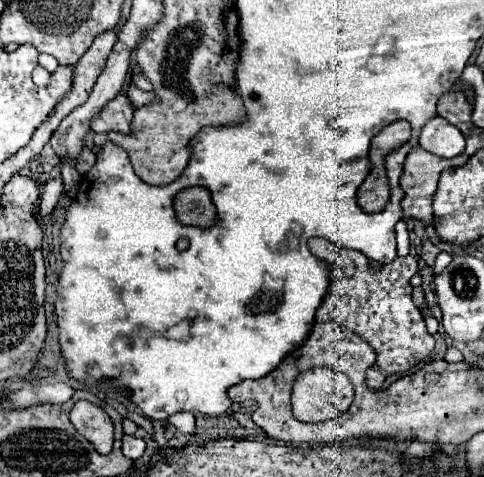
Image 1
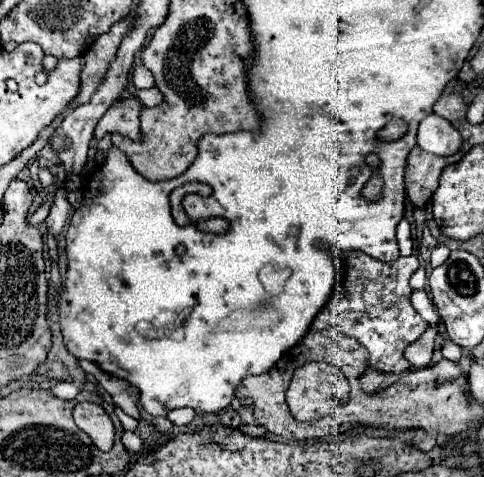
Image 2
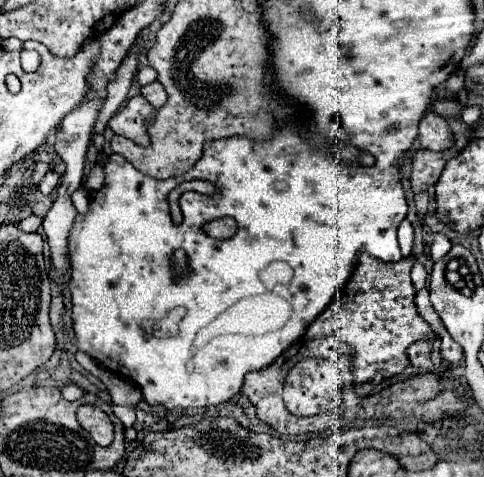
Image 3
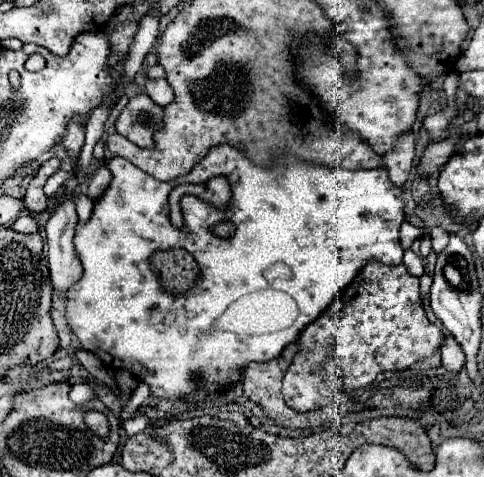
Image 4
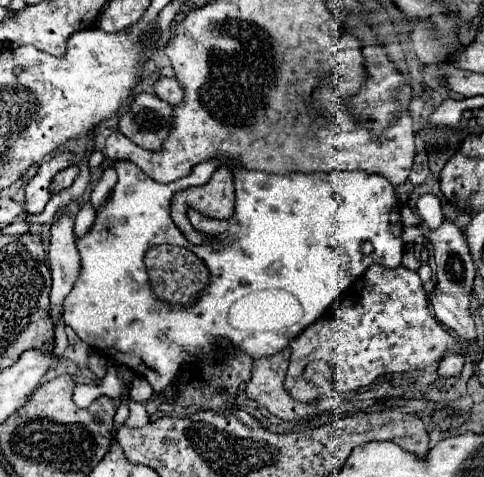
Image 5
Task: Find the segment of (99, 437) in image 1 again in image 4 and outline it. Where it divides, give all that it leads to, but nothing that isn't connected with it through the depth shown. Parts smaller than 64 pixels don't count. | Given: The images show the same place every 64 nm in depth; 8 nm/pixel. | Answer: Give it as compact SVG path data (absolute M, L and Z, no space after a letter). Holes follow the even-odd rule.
M90 410L84 414L84 422L88 424L88 428L92 432L96 432L96 436L100 436L102 440L108 436L110 432L110 424L108 424L108 418L102 414L102 412L96 412L96 410Z

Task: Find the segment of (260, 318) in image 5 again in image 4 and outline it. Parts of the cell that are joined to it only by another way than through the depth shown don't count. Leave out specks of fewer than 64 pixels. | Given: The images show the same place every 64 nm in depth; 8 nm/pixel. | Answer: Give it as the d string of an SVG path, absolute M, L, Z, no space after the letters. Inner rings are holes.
M220 144L220 146L212 146L208 150L208 154L186 176L176 178L176 180L168 180L168 182L154 180L152 176L148 176L146 172L142 172L140 168L136 168L134 164L130 164L124 158L112 158L108 162L108 170L112 172L110 186L94 202L92 216L86 222L78 222L78 226L76 226L74 248L76 248L76 254L80 258L80 264L84 268L84 272L82 272L82 278L76 284L72 284L72 288L68 288L68 304L66 304L68 324L70 324L72 332L76 334L76 338L82 342L84 350L96 354L112 370L128 370L140 382L148 384L152 396L156 396L156 398L164 398L164 400L170 400L170 402L194 402L196 404L196 402L214 400L224 390L228 392L230 388L234 388L242 380L240 376L242 376L246 364L250 364L250 362L268 362L268 360L276 358L288 344L292 344L300 336L300 332L310 322L314 322L320 316L320 312L324 312L324 308L328 308L328 304L334 300L334 296L354 280L354 276L360 272L360 268L368 260L378 260L382 264L400 264L404 256L404 250L402 250L400 240L398 240L398 230L400 230L400 224L404 220L402 188L398 188L390 182L388 170L384 170L382 166L372 168L372 170L344 170L344 168L332 168L332 166L322 166L322 164L314 164L314 162L304 162L298 156L290 154L290 152L278 152L276 154L276 164L270 166L270 168L264 168L264 166L252 164L240 148L230 146L230 144ZM214 176L226 176L228 178L230 188L232 188L230 206L224 208L224 210L212 210L212 224L210 224L210 218L206 218L206 224L196 220L194 224L186 224L184 228L174 228L170 224L170 216L168 216L168 194L170 194L170 190L176 184L204 182L204 180L210 180ZM220 220L232 220L236 224L236 234L232 238L222 240L222 238L214 236L212 232L208 232L208 228L218 224ZM176 246L184 246L184 250L188 250L194 256L194 260L198 262L198 268L200 268L200 278L196 280L196 284L188 292L182 292L182 294L172 294L172 292L164 290L160 280L156 278L156 274L150 268L150 258L152 258L154 252L170 250L170 248L176 248ZM164 310L176 310L178 316L176 316L174 324L168 330L160 332L160 330L154 328L150 318L152 318L154 312L164 312Z

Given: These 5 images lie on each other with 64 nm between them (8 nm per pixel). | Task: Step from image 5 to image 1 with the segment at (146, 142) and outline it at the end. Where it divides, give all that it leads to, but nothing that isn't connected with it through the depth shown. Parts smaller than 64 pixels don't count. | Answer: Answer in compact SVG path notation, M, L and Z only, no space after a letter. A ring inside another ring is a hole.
M118 94L116 98L112 98L112 100L96 114L96 118L90 122L90 128L92 128L94 132L116 130L116 132L130 134L132 112L134 112L134 108L130 106L128 98L126 98L124 94Z

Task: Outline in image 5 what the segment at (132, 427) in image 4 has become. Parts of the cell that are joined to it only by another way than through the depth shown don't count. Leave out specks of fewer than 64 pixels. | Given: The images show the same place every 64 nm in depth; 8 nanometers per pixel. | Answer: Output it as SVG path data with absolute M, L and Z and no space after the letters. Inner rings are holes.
M132 402L130 404L130 416L128 416L128 420L126 420L126 426L128 428L140 428L140 426L144 426L144 424L148 424L148 412L146 412L146 408L144 408L144 404L136 404L136 402Z

